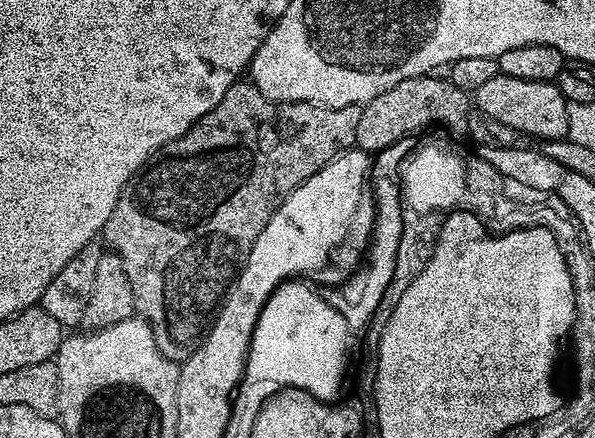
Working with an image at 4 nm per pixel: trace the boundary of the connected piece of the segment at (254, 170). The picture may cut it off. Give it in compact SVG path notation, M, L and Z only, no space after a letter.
M239 80L231 88L227 88L223 100L219 100L219 104L215 104L215 108L207 112L207 116L203 116L190 130L183 132L183 136L163 144L138 168L135 176L131 176L107 220L103 242L112 253L119 256L119 260L123 260L123 268L127 268L127 280L131 280L131 292L135 296L134 311L151 328L155 344L159 352L163 352L163 356L180 364L186 362L199 349L205 335L209 333L209 327L213 325L213 319L217 317L218 309L224 302L233 279L244 266L255 240L259 240L259 232L267 228L267 220L275 216L283 200L287 200L287 196L291 196L291 192L295 192L295 188L299 188L303 180L315 176L319 168L336 158L342 150L354 149L361 109L361 106L316 106L313 102L273 102L263 96L263 92L259 92L259 88L254 86L252 81Z

